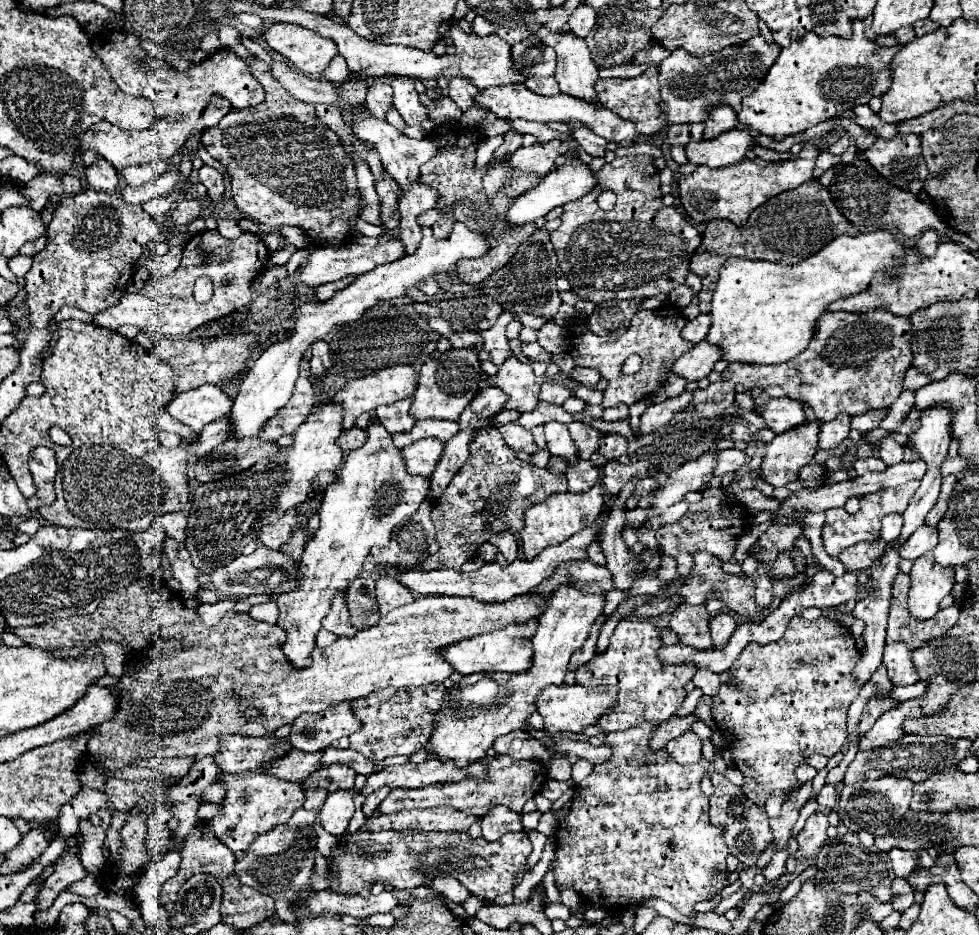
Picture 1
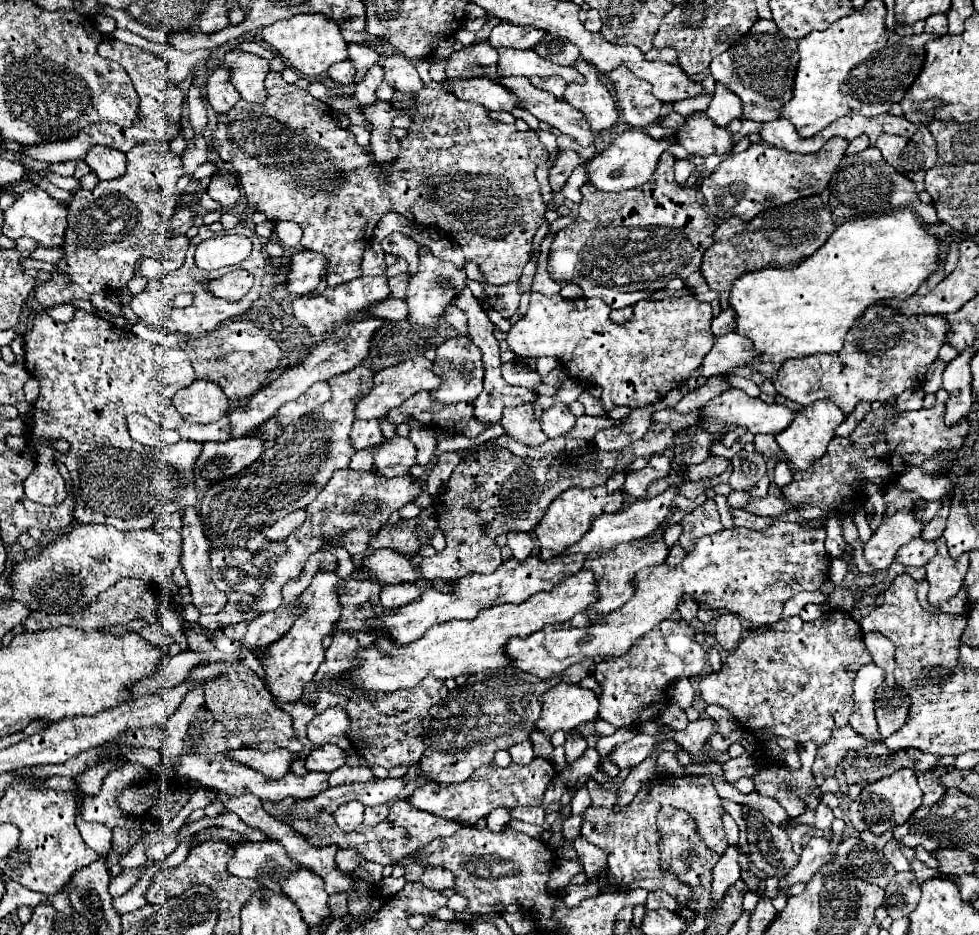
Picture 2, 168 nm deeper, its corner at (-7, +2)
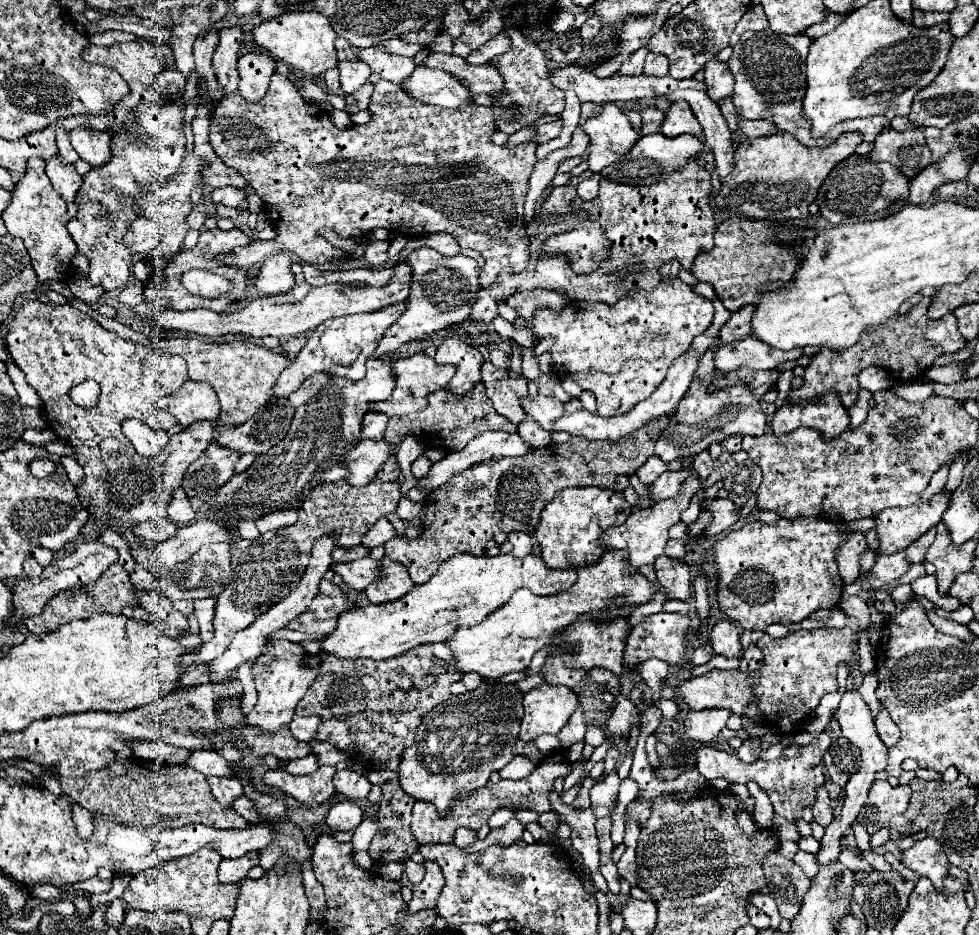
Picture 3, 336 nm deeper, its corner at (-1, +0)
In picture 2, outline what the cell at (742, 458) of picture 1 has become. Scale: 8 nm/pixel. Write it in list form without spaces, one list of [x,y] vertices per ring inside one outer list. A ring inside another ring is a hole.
[[[709,456],[705,462],[701,464],[695,464],[695,466],[689,466],[687,468],[687,474],[691,474],[691,480],[703,480],[703,478],[713,478],[713,476],[719,476],[727,470],[729,466],[729,460],[723,458],[723,456]]]

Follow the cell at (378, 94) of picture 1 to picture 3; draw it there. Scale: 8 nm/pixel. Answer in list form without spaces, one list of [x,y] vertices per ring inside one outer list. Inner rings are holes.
[[[345,60],[345,62],[339,62],[337,68],[341,74],[341,88],[345,94],[351,94],[357,88],[361,88],[371,76],[369,66],[361,60]]]

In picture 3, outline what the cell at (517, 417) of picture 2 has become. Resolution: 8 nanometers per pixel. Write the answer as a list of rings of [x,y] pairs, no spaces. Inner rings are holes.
[[[477,346],[477,350],[485,356],[485,364],[481,368],[483,382],[487,388],[487,396],[493,402],[493,408],[511,420],[513,424],[519,424],[525,416],[521,408],[521,398],[527,396],[527,380],[519,374],[515,374],[509,368],[497,368],[489,361],[489,352],[486,346]]]

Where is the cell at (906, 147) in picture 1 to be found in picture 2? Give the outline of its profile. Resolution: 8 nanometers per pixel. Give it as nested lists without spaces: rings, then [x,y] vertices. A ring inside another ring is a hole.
[[[923,126],[923,130],[917,130],[911,138],[899,138],[891,134],[883,134],[875,146],[881,150],[883,158],[891,162],[891,166],[903,174],[905,178],[913,180],[917,186],[917,192],[925,190],[925,172],[935,166],[935,140],[931,132]]]

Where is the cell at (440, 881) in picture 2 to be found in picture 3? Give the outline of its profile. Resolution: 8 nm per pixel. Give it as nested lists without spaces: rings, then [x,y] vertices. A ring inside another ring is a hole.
[[[405,860],[405,876],[407,876],[407,880],[411,882],[411,884],[417,884],[417,882],[421,882],[423,880],[423,874],[425,874],[425,870],[423,870],[423,866],[421,864],[415,864],[413,860]]]

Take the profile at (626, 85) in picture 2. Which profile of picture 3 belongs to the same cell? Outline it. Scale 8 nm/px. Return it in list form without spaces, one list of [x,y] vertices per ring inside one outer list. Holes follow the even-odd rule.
[[[643,46],[643,48],[639,48],[639,50],[635,50],[625,62],[623,62],[623,66],[621,66],[621,74],[629,74],[629,76],[639,76],[639,74],[643,74],[643,64],[645,64],[645,56],[649,54],[649,50],[647,50],[647,46]]]

